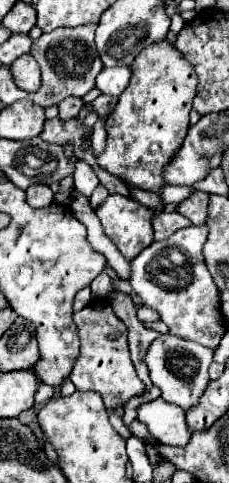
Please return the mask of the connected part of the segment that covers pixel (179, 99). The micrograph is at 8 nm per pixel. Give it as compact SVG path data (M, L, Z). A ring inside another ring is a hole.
M166 40L144 48L140 56L136 56L132 72L130 86L122 92L116 110L106 118L108 138L96 162L102 170L122 178L128 186L160 194L166 186L162 172L188 134L198 80L192 64L188 64L180 50Z

